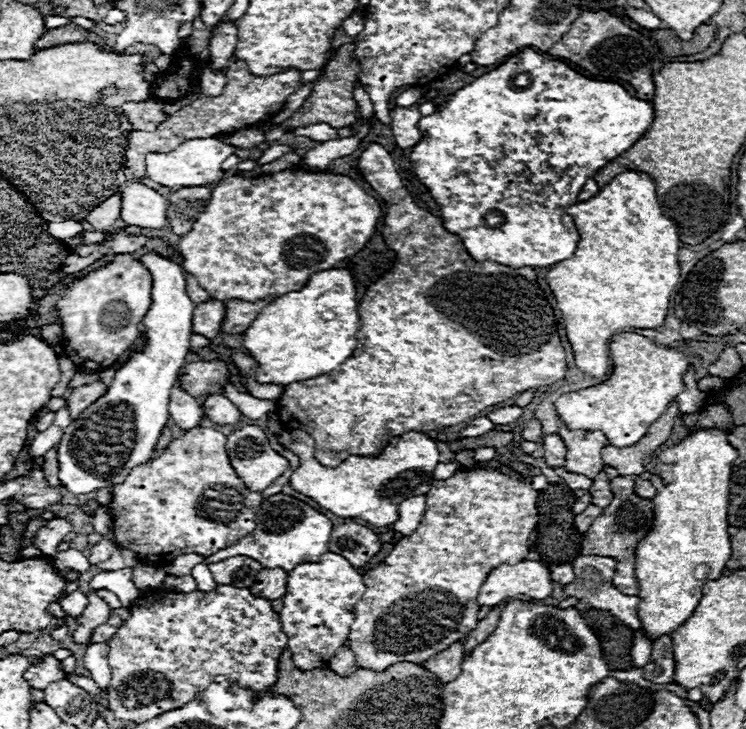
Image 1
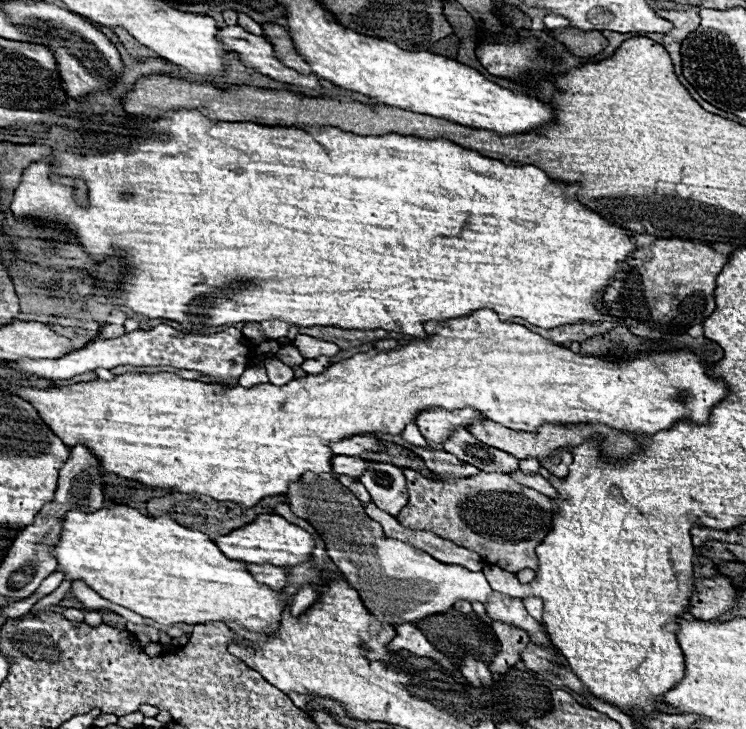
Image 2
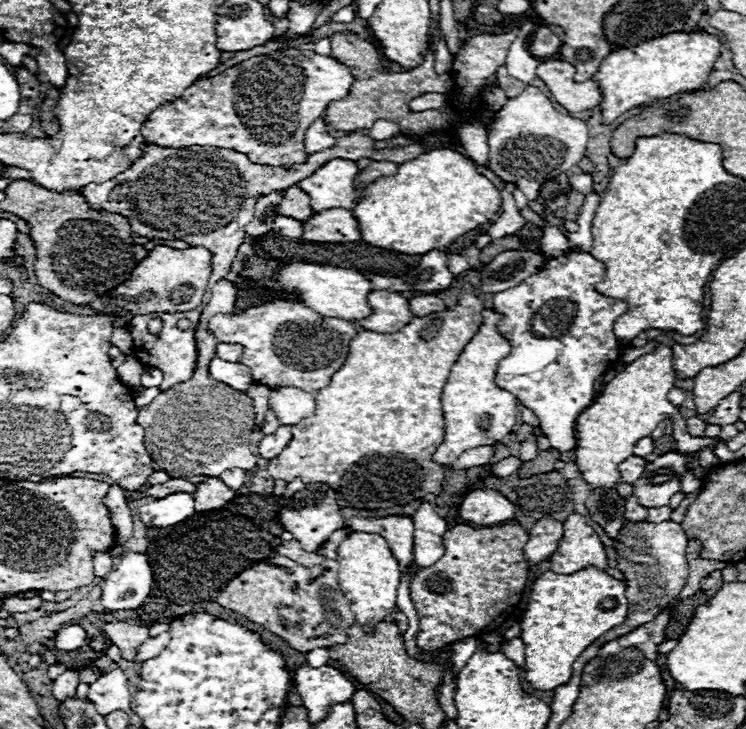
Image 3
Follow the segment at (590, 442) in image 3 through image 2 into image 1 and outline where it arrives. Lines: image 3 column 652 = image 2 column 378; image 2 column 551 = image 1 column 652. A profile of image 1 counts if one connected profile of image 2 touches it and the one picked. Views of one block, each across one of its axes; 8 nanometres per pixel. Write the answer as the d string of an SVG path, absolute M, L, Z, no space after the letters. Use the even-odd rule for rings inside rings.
M634 332L616 334L610 342L610 354L614 372L606 382L568 392L554 404L558 416L570 430L600 430L612 446L626 448L640 442L648 426L660 418L668 404L684 390L682 376L688 366L688 356L674 348L658 346Z

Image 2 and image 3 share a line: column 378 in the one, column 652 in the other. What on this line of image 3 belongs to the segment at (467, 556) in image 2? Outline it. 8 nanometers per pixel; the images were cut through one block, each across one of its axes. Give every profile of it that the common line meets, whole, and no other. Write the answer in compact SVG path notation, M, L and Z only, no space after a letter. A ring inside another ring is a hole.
M662 506L662 508L652 508L648 510L648 522L654 522L654 524L660 524L664 520L668 520L672 514L672 508L670 506Z

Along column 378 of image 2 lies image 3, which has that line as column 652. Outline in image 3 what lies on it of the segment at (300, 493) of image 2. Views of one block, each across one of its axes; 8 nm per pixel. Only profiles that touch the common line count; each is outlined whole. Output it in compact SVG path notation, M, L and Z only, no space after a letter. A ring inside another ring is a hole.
M666 520L666 522L660 522L660 524L648 524L648 522L642 522L642 524L630 524L626 522L624 528L620 530L618 538L616 538L620 544L624 546L616 546L618 550L618 568L622 570L624 574L624 582L626 582L626 596L628 596L628 602L630 602L630 608L628 608L628 616L624 620L624 624L608 630L604 636L600 636L600 640L592 642L576 660L574 664L574 670L582 670L582 666L596 656L596 652L610 640L616 640L628 632L632 632L634 628L646 624L646 622L652 622L664 608L668 608L676 598L678 594L682 592L682 588L686 586L686 580L688 580L688 562L686 562L686 532L682 530L680 524L672 522L672 520Z

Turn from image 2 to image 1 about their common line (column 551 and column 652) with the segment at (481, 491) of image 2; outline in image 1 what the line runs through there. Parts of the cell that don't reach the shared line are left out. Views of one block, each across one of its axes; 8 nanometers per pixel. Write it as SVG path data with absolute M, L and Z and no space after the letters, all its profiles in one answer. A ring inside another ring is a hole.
M618 476L610 480L612 486L612 502L604 508L604 512L592 522L588 532L584 534L582 542L582 554L586 556L612 556L616 560L616 570L612 582L616 588L624 594L636 596L640 592L638 580L636 580L636 548L644 540L644 536L652 530L654 522L654 504L652 500L644 500L634 492L634 480L632 476Z

